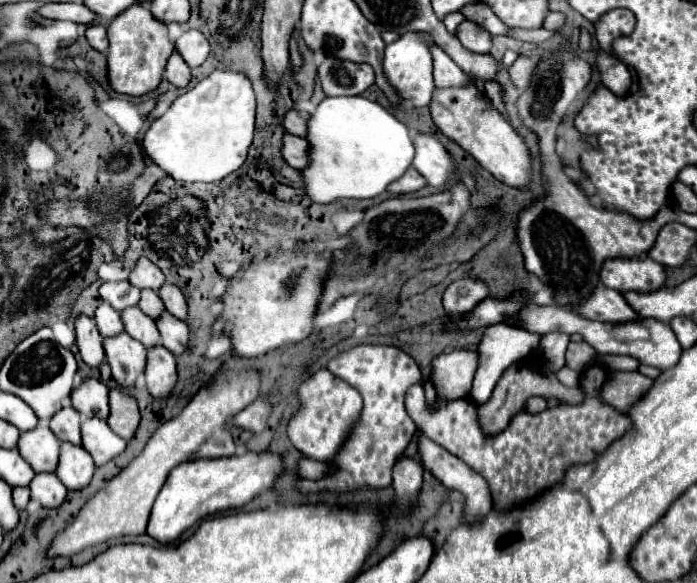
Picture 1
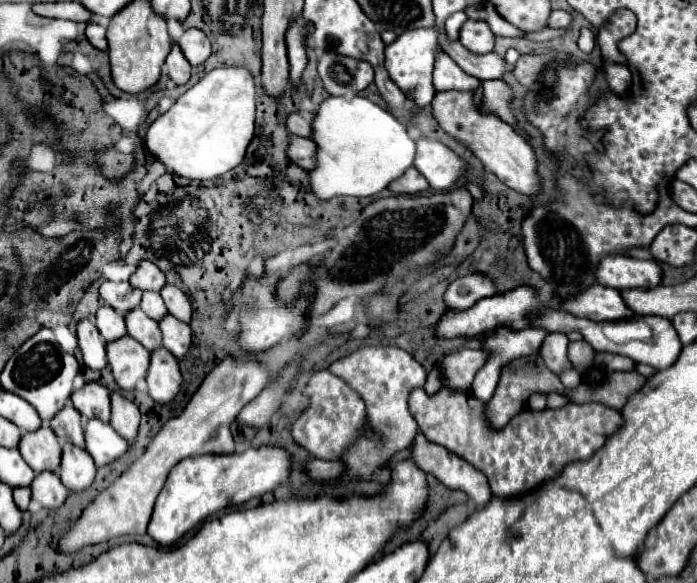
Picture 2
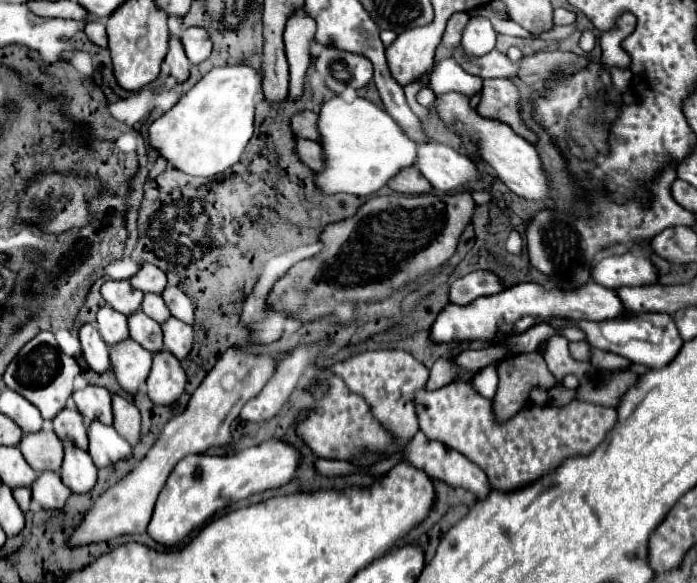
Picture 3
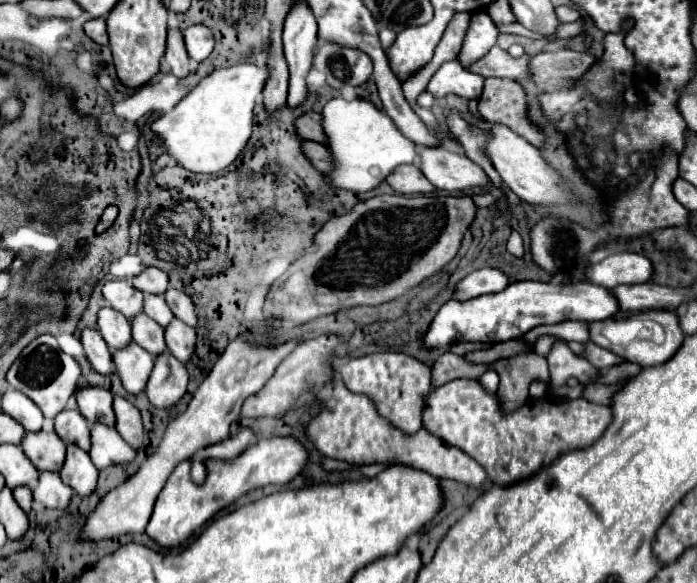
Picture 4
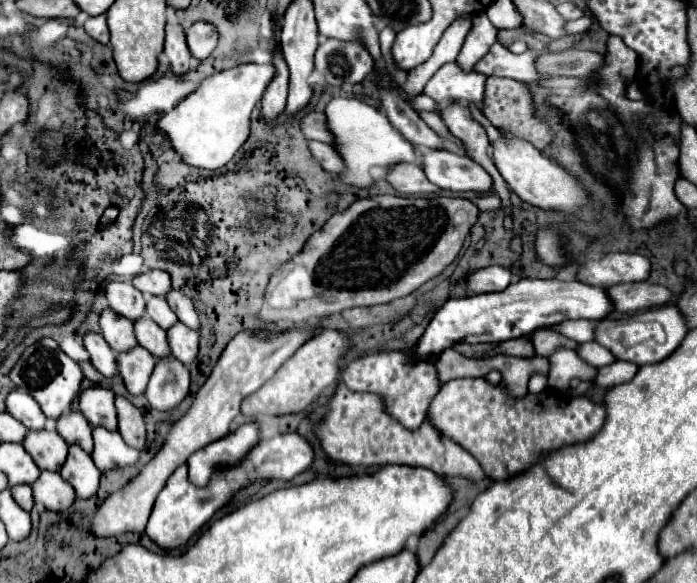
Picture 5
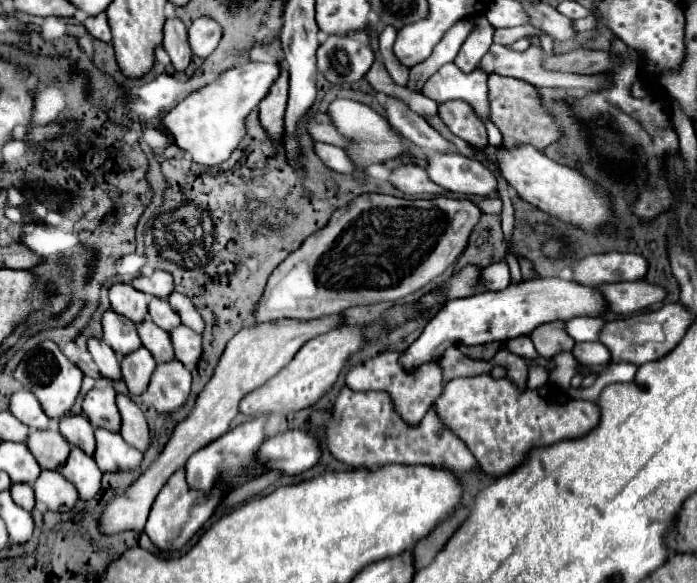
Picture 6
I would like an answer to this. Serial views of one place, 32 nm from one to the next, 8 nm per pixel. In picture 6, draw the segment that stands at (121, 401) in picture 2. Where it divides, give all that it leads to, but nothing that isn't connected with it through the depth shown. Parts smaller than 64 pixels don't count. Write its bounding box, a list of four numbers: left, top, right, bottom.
[116,394,150,452]

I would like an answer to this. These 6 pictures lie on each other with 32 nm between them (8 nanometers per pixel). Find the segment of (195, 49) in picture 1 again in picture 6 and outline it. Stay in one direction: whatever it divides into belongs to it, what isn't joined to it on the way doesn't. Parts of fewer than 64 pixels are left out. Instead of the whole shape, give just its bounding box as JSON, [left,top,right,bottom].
[188,16,222,58]

